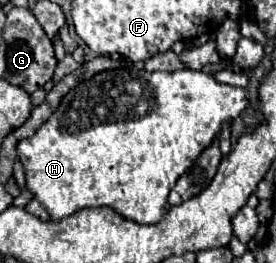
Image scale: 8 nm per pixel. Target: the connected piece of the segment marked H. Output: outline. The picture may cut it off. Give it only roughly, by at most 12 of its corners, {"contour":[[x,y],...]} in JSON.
{"contour":[[102,71],[18,143],[52,221],[144,225],[240,117],[202,71]]}

